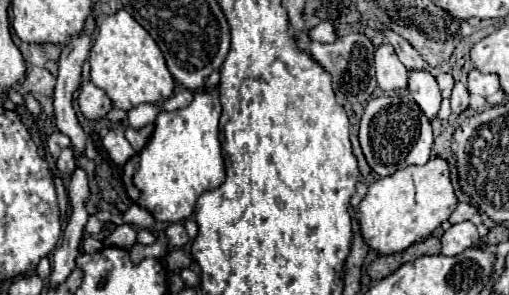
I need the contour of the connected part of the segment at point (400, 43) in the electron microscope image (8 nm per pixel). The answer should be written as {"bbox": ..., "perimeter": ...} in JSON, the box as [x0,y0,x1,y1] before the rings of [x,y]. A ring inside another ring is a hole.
{"bbox":[382,28,425,70],"perimeter":[[[386,28],[386,30],[382,30],[382,34],[386,36],[386,40],[394,46],[394,50],[396,50],[396,54],[398,54],[398,58],[400,58],[400,62],[408,70],[414,70],[414,68],[424,68],[425,61],[422,60],[422,56],[414,50],[414,46],[410,46],[410,42],[406,42],[398,32],[394,32],[394,30],[390,30],[390,28]]]}

